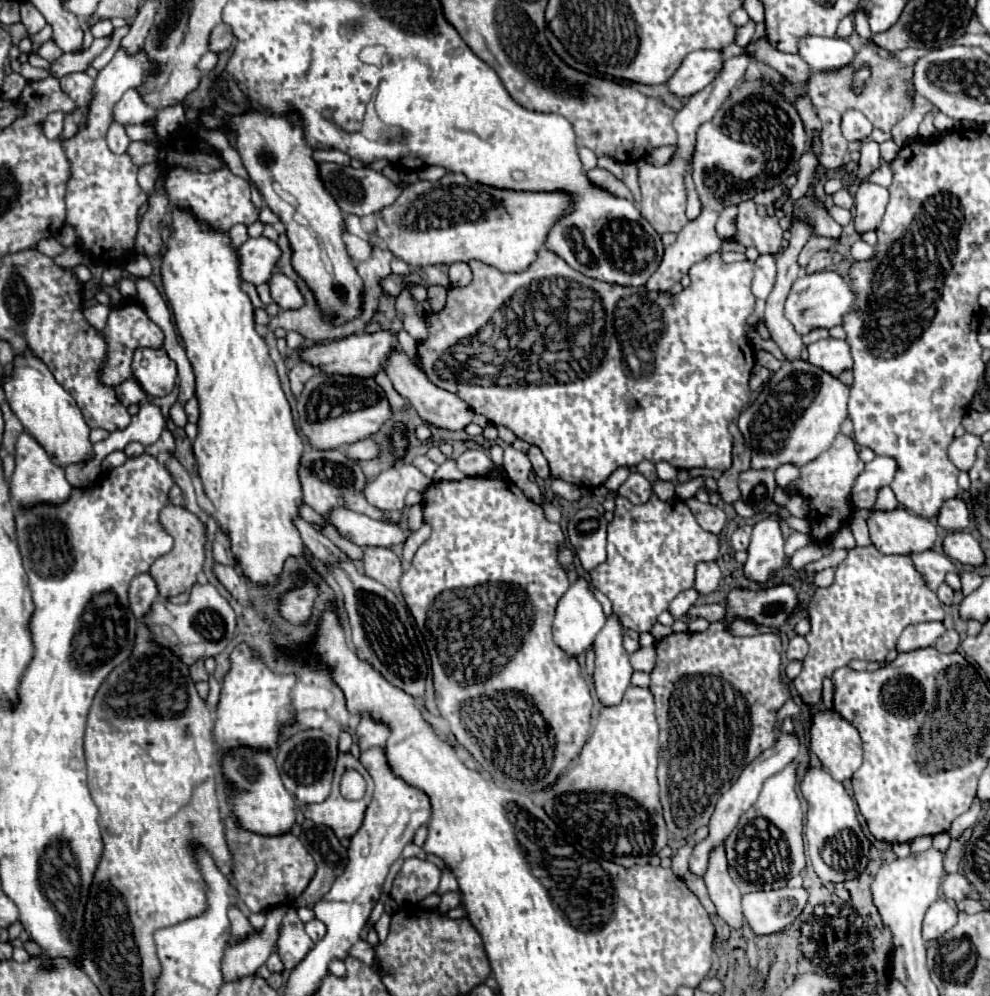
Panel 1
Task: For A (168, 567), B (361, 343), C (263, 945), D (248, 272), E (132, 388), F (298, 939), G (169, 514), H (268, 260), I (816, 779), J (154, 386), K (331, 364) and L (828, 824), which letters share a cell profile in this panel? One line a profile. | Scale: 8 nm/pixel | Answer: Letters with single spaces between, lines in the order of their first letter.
A G
B K
C
D H
E
F
I L
J

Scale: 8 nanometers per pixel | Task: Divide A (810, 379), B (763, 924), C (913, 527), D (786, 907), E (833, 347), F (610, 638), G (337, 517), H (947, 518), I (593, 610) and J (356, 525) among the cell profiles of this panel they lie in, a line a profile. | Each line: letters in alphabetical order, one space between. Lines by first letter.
A
B D
C
E
F
G J
H
I

